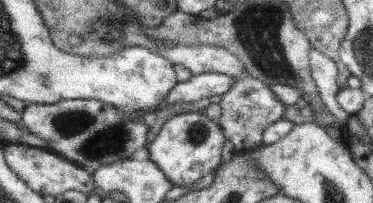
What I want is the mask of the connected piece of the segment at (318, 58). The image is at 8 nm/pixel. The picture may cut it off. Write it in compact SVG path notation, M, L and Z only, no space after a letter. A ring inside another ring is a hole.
M316 48L309 51L310 73L315 81L320 99L324 107L343 125L350 117L337 102L336 94L339 92L337 82L338 68L336 62Z

